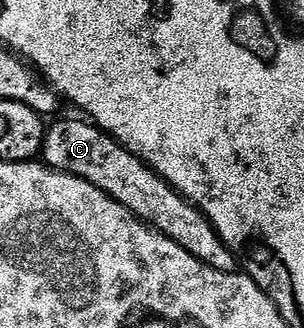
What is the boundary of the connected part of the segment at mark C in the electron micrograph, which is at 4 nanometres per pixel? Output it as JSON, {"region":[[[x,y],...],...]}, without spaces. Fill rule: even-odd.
{"region":[[[57,118],[57,123],[53,127],[51,124],[45,130],[42,152],[45,167],[53,167],[55,171],[88,181],[90,185],[118,201],[118,205],[128,209],[140,222],[148,224],[170,241],[182,245],[182,249],[186,249],[190,257],[198,257],[202,265],[210,265],[210,269],[218,269],[222,273],[233,273],[237,270],[236,256],[229,251],[210,221],[193,203],[181,197],[161,175],[150,170],[134,154],[131,147],[124,147],[116,139],[111,139],[87,118],[79,118]]]}

